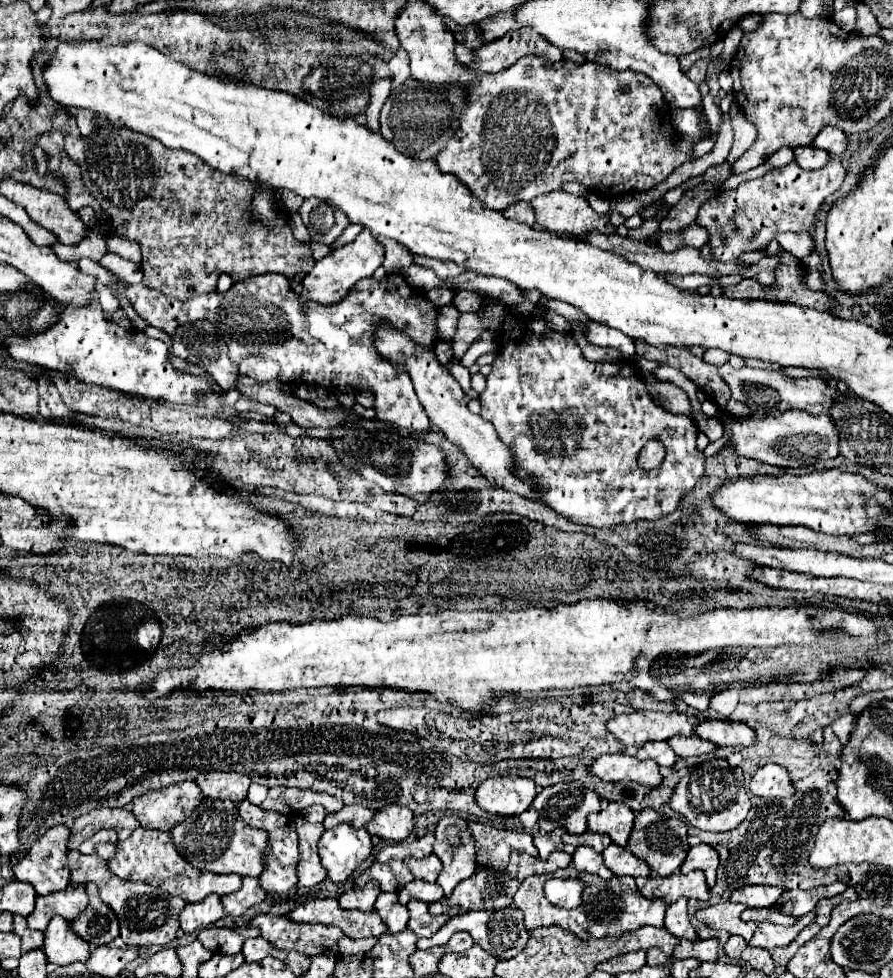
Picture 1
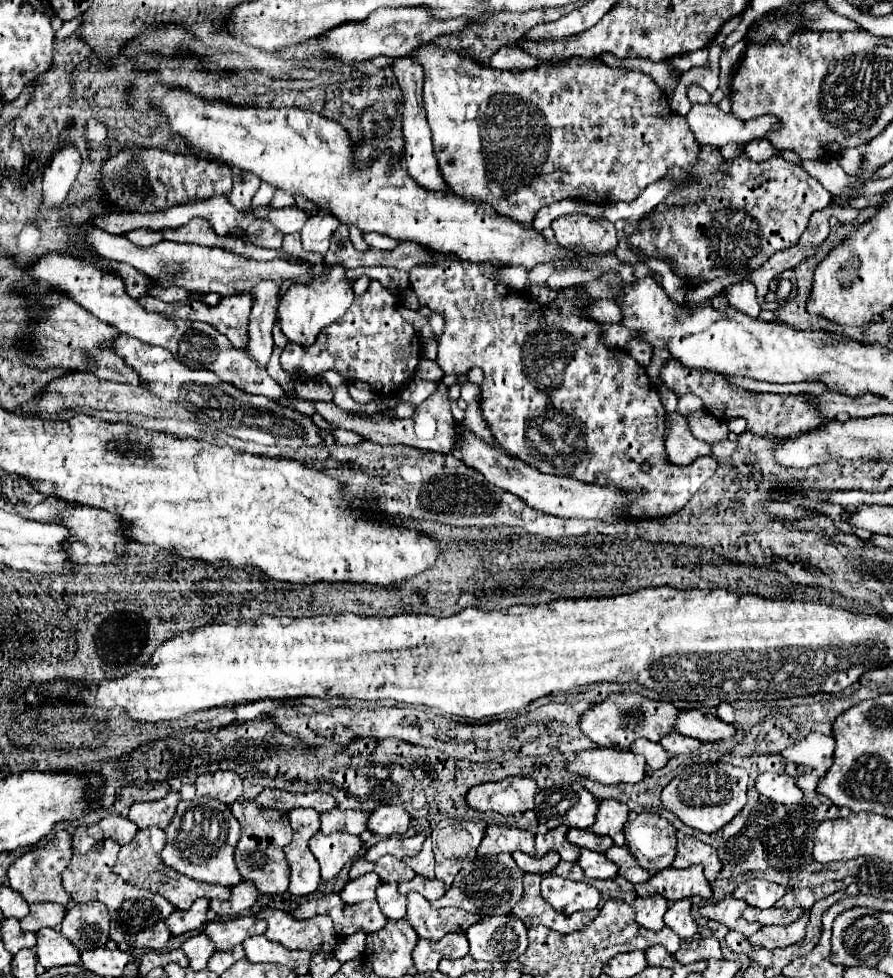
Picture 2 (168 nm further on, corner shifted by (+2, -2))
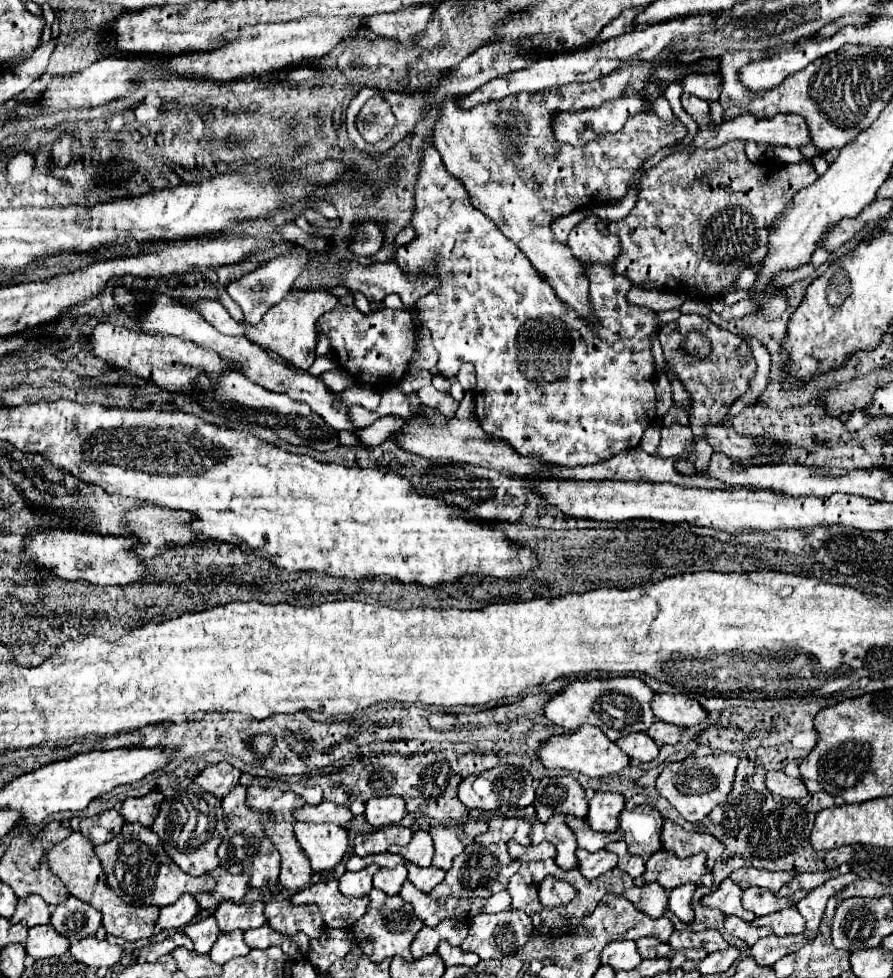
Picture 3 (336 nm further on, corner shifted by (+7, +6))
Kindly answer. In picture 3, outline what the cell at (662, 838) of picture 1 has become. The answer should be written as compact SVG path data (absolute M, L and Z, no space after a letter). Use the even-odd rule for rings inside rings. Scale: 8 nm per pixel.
M638 805L634 809L624 809L618 823L624 831L624 841L628 845L628 851L634 855L640 855L642 859L648 859L648 855L656 853L660 843L660 831L662 831L662 815L648 807Z

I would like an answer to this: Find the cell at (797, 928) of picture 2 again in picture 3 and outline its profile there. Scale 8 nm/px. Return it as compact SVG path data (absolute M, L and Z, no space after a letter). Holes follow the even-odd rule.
M794 905L786 907L782 911L776 911L772 915L758 917L752 921L752 925L758 925L758 927L768 925L768 927L772 927L772 931L776 935L798 935L804 931L804 919Z

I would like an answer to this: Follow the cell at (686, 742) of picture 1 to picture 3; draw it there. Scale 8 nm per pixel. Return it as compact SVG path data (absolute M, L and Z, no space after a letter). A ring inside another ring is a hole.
M654 721L652 727L648 729L648 735L662 747L666 743L676 743L682 737L680 727L672 725L672 723L664 723L664 721Z

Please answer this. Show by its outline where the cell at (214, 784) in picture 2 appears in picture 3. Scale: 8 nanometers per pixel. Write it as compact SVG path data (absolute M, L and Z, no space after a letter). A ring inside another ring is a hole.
M216 763L208 765L200 775L194 777L194 783L200 785L204 791L210 791L218 799L226 797L234 785L240 781L240 771L230 763Z

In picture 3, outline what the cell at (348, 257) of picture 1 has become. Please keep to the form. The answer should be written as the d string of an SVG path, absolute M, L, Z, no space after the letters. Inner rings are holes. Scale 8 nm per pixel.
M290 291L278 305L266 311L266 315L258 325L248 325L248 327L256 327L252 329L254 331L252 341L266 351L280 353L286 361L306 371L316 359L316 343L318 343L316 321L336 305L338 305L338 297L328 295L326 291Z

